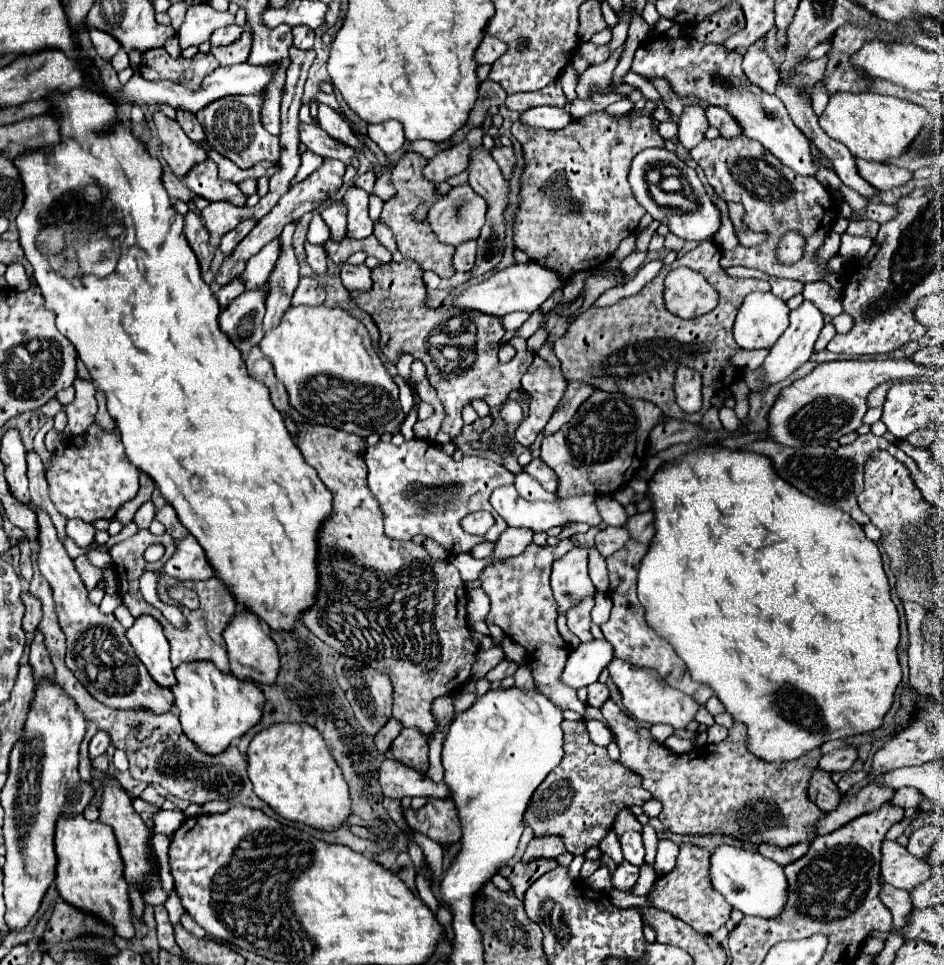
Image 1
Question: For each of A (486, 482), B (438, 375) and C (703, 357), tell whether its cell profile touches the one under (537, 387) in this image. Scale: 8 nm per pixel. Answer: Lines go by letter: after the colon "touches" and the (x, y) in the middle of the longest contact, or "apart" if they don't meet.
A: apart
B: touches (526, 370)
C: touches (559, 362)

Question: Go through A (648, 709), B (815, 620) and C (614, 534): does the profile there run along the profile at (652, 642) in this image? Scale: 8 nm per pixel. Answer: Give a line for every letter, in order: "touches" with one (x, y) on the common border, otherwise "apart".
A: touches (659, 678)
B: touches (661, 636)
C: touches (618, 550)

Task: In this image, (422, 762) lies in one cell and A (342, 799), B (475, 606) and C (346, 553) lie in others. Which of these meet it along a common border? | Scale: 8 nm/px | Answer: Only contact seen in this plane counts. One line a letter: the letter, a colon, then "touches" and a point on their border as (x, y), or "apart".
A: apart
B: apart
C: touches (419, 730)

